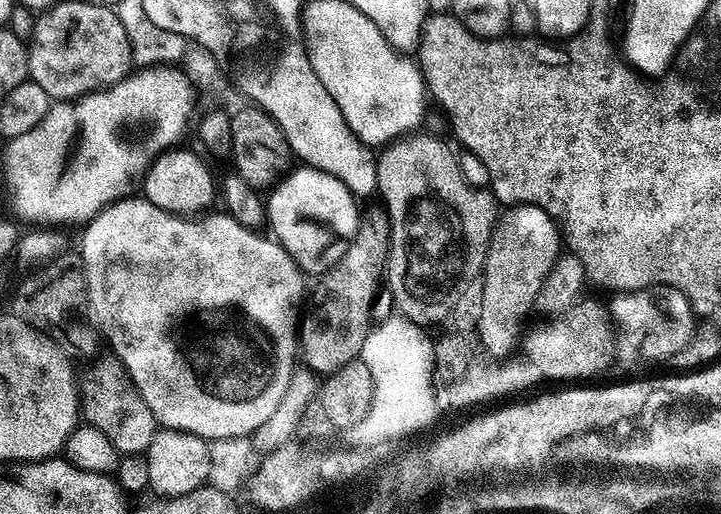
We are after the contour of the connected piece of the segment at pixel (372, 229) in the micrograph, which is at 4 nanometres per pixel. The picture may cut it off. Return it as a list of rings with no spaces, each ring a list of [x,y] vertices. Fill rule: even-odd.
[[[376,206],[373,212],[363,213],[356,237],[348,244],[346,254],[328,272],[319,277],[312,309],[298,324],[298,348],[303,363],[320,376],[329,376],[359,357],[366,338],[372,310],[382,288],[382,273],[386,268],[390,229],[388,213]],[[369,319],[369,320],[368,320]],[[305,360],[305,362],[304,362]]]

